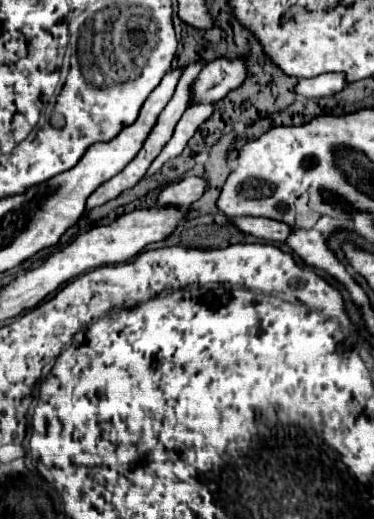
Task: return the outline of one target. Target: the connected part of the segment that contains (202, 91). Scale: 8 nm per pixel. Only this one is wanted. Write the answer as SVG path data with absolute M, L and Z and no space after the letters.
M215 59L215 61L207 63L201 69L201 75L197 75L197 83L193 83L193 99L189 105L193 105L193 103L217 103L229 91L239 87L245 81L245 75L247 75L247 67L245 67L243 59Z

